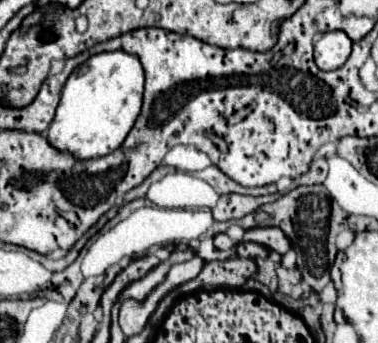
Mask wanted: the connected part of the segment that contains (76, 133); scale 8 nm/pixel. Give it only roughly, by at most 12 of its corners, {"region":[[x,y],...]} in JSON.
{"region":[[99,53],[61,91],[47,141],[113,153],[143,103],[135,55]]}

